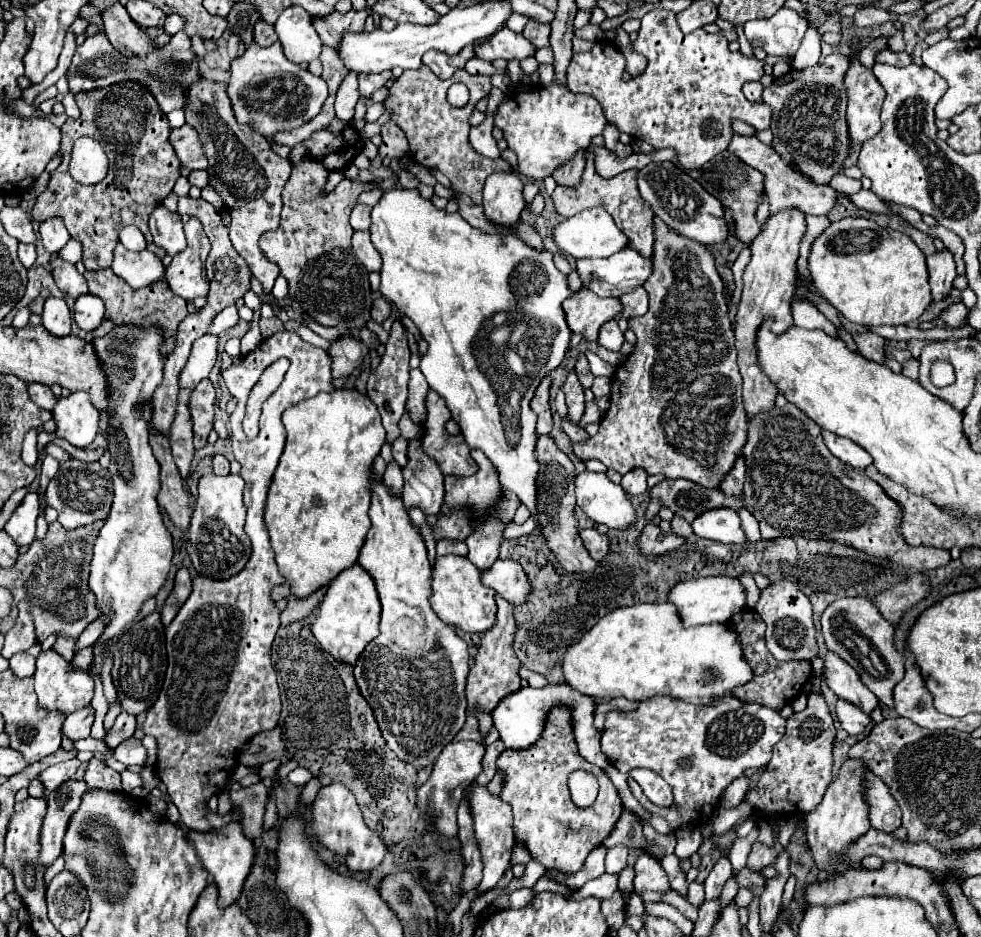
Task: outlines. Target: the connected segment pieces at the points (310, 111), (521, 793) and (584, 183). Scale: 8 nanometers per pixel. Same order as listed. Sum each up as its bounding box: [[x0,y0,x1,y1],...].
[[228,42,328,136],[498,708,622,874],[552,160,654,258]]

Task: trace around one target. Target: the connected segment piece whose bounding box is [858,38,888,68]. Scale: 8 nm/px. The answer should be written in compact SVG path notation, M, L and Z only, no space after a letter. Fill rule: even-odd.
M878 38L878 40L872 40L866 48L860 50L858 54L858 62L862 62L862 66L866 68L872 68L876 62L874 62L874 54L878 48L886 48L888 46L888 40L886 38Z

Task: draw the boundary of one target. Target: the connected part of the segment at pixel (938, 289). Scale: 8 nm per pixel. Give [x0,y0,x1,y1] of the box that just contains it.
[926,250,956,302]

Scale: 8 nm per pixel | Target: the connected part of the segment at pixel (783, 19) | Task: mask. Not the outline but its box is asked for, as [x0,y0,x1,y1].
[744,8,808,58]

